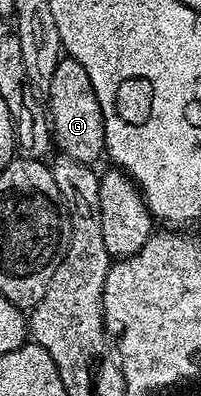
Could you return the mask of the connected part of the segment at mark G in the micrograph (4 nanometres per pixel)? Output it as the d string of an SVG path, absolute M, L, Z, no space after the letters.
M61 59L55 66L47 99L47 119L56 151L80 164L96 165L96 160L105 152L105 131L99 98L95 98L95 90L91 86L91 78L87 78L87 70L83 70L79 62Z

